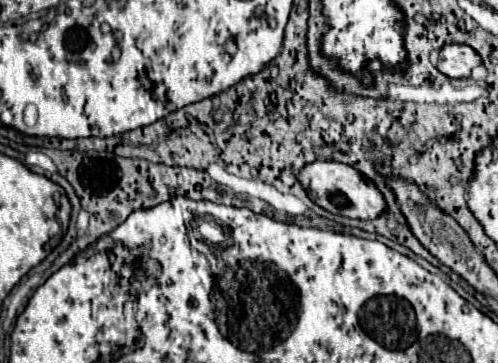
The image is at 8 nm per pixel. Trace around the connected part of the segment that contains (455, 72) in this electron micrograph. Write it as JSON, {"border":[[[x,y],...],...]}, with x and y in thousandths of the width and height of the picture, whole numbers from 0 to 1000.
{"border":[[[900,118],[884,135],[884,163],[876,185],[896,212],[924,218],[924,212],[944,212],[944,196],[956,179],[964,179],[964,157],[948,129]]]}

